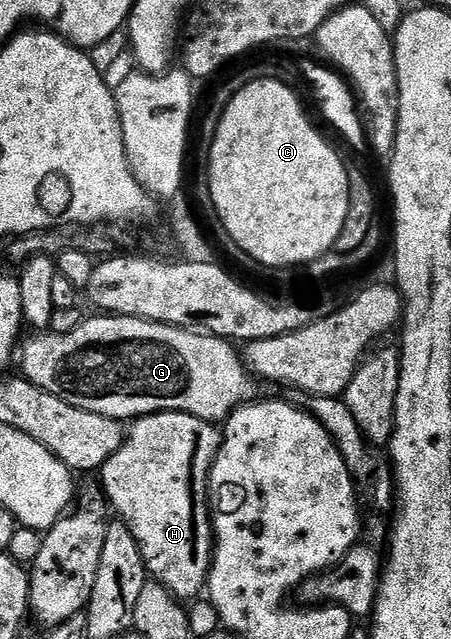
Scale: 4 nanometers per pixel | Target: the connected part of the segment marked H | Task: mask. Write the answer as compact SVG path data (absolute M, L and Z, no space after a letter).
M155 412L151 416L138 417L126 429L121 450L117 450L117 454L113 454L101 469L101 491L114 515L133 534L148 577L169 589L176 598L198 597L206 589L207 576L211 573L215 533L209 513L209 481L220 443L220 429L212 421L202 420L188 412Z

